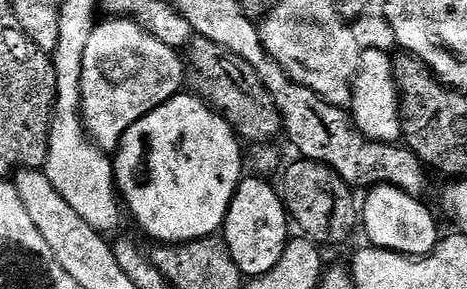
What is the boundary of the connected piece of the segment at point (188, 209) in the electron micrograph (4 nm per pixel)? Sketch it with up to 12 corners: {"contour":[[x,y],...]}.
{"contour":[[180,92],[125,132],[122,201],[159,244],[218,235],[240,139]]}

